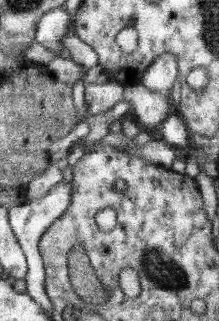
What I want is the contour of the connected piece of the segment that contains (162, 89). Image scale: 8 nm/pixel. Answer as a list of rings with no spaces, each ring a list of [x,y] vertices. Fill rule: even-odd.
[[[164,52],[154,60],[154,64],[150,64],[150,68],[146,68],[146,72],[140,76],[138,82],[148,90],[170,98],[172,82],[178,78],[176,74],[178,74],[178,56]]]

